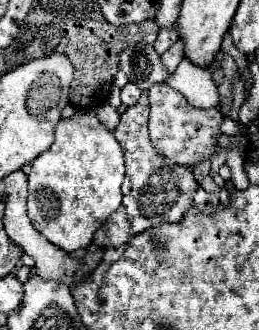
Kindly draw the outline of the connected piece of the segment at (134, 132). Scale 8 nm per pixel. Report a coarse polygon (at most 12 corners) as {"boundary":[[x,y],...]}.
{"boundary":[[150,101],[120,115],[124,201],[94,235],[120,247],[180,221],[198,187],[192,167],[154,151]]}

